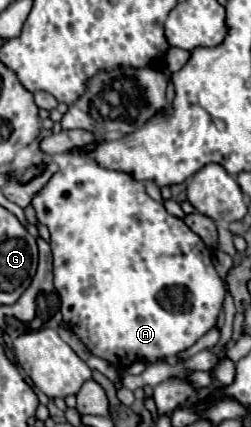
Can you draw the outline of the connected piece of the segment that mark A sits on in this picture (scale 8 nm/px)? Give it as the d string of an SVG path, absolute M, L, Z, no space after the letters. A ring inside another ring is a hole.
M78 161L70 163L66 169L58 171L40 195L32 199L32 207L36 209L36 217L42 225L50 229L52 237L52 257L54 257L54 287L62 301L62 317L64 323L74 331L74 335L90 349L92 355L106 359L114 367L126 367L126 361L138 361L138 359L166 359L170 355L178 355L186 349L190 349L202 335L206 335L218 319L218 313L222 311L224 301L224 285L222 279L216 275L216 269L212 265L212 251L204 245L204 241L182 221L166 213L164 205L150 199L144 191L142 183L136 183L136 179L128 179L128 175L120 171L108 171L92 161Z

